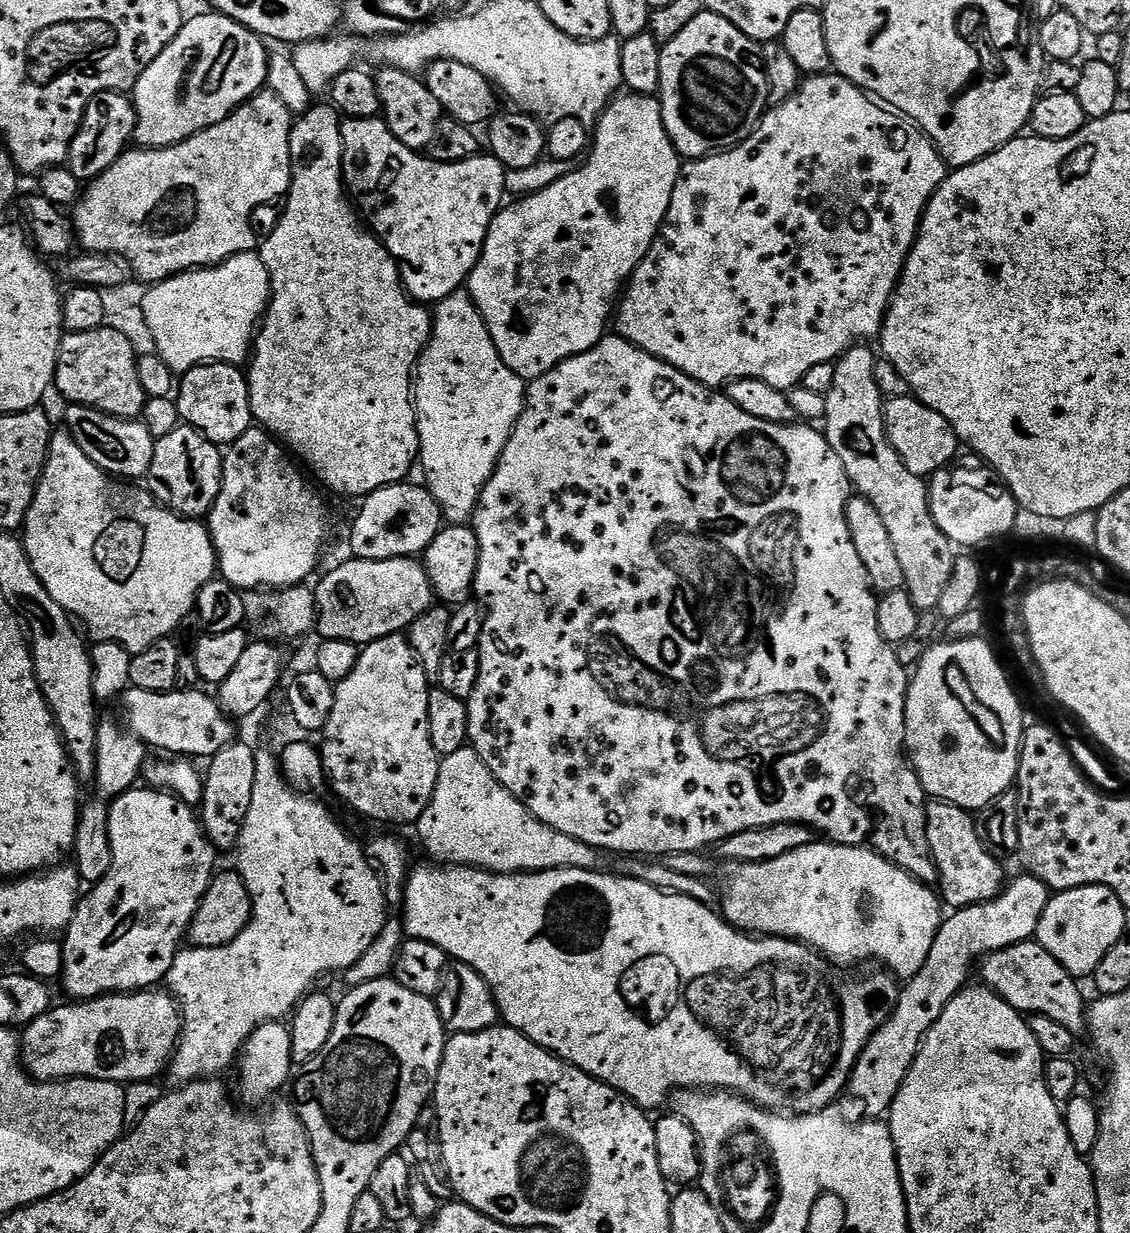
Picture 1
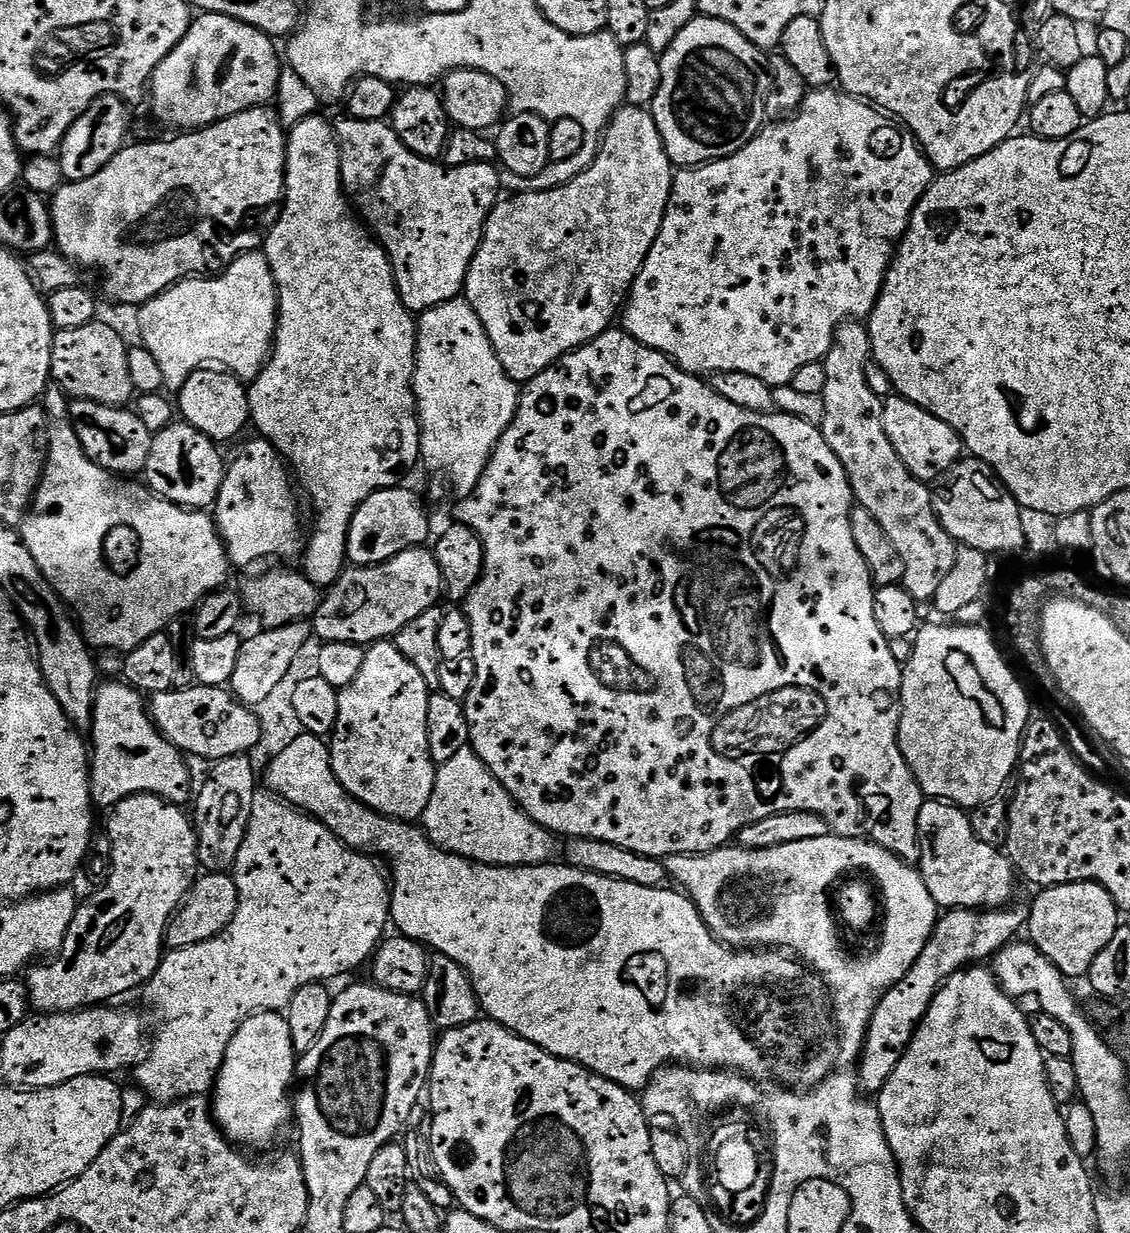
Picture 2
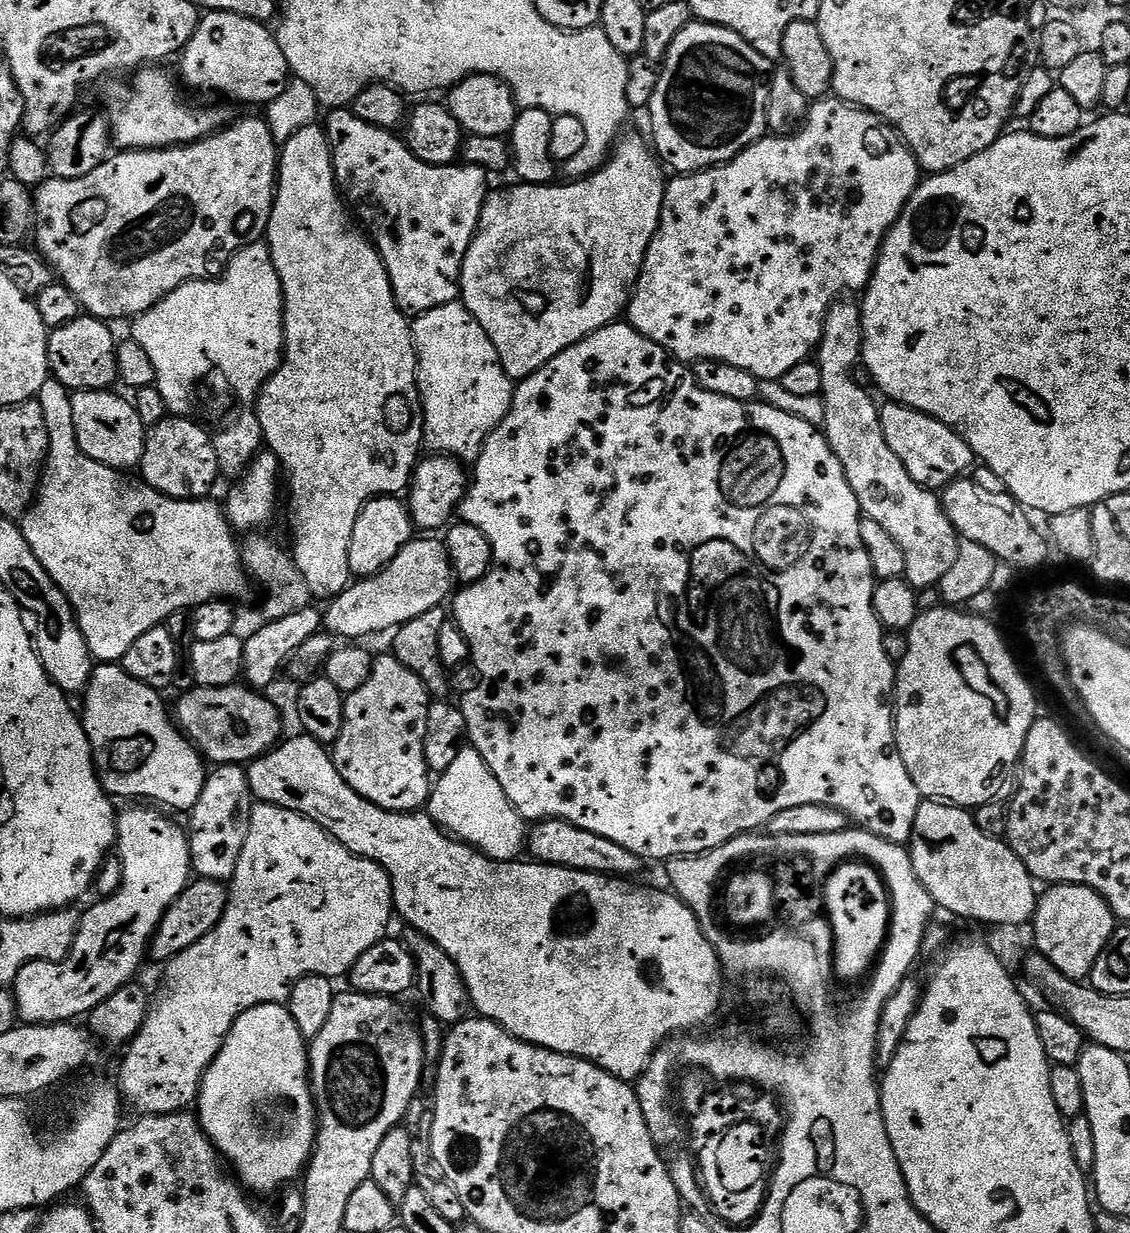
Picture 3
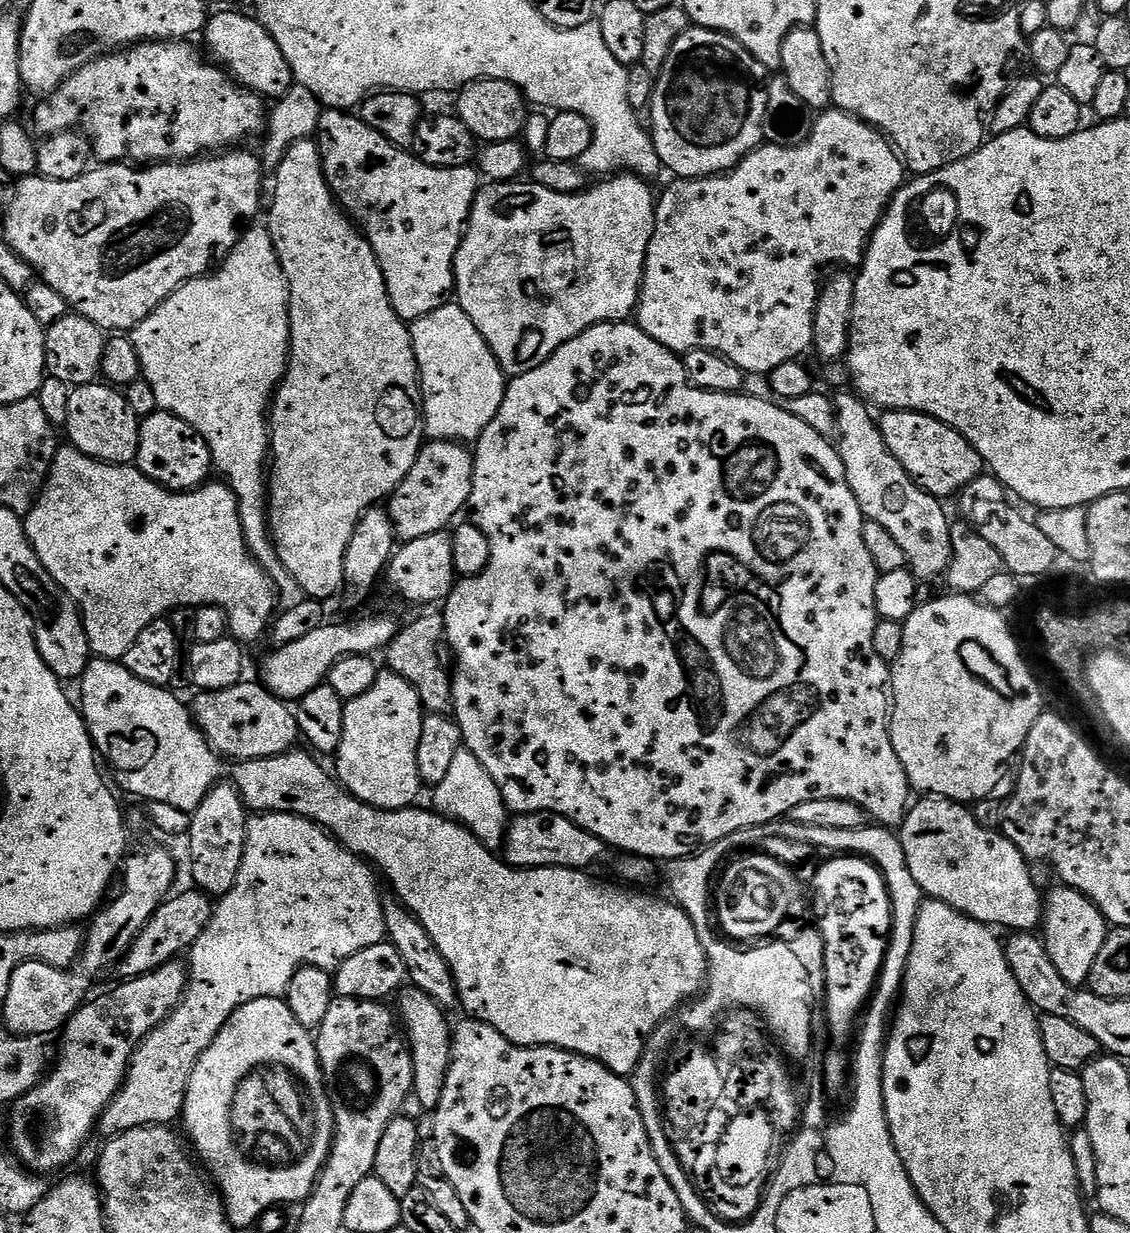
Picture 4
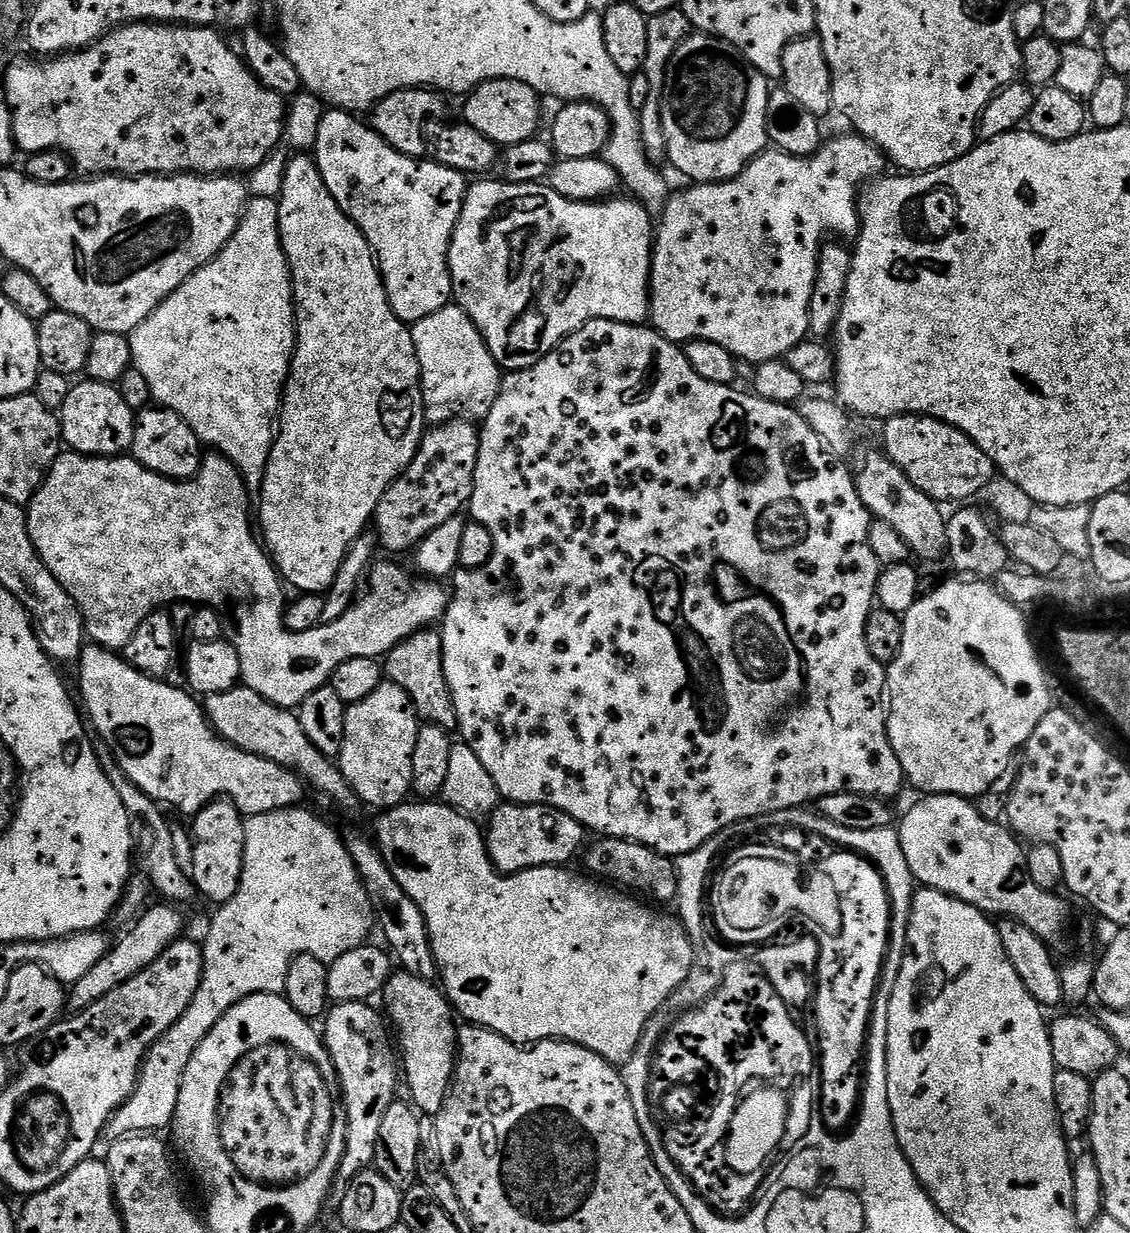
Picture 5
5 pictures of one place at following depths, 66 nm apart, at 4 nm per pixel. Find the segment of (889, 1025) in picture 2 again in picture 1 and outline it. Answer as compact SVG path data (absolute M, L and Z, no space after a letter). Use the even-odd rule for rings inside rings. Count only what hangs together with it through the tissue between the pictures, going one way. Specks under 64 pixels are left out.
M1019 875L1013 880L1011 877L992 900L957 908L951 913L953 916L945 915L941 919L934 946L930 946L922 970L901 987L898 1002L880 1021L876 1032L868 1037L852 1066L846 1096L852 1099L854 1111L864 1112L860 1114L868 1118L880 1118L887 1113L924 1035L934 1026L944 1007L965 987L967 980L964 979L972 968L972 960L979 961L989 952L1035 937L1040 915L1050 899L1050 889L1037 876Z

